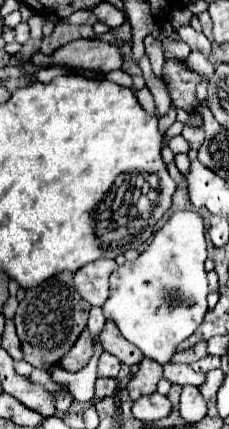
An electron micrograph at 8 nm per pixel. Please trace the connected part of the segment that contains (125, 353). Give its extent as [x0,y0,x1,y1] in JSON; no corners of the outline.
[100,320,144,366]

